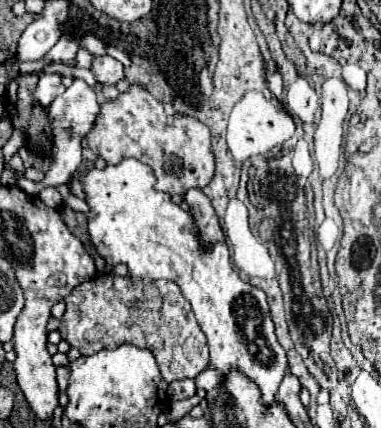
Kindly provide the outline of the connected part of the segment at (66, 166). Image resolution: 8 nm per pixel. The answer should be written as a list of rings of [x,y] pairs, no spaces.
[[[75,78],[73,84],[63,92],[63,96],[57,96],[55,102],[49,106],[49,122],[51,122],[51,128],[53,128],[53,136],[55,136],[55,144],[53,144],[53,150],[51,150],[51,168],[49,172],[45,174],[45,180],[43,182],[33,182],[33,180],[27,180],[27,178],[21,178],[17,182],[17,186],[21,190],[25,190],[29,196],[37,196],[45,186],[57,186],[57,184],[67,184],[71,174],[79,168],[83,156],[83,146],[81,146],[81,140],[89,134],[89,130],[93,128],[95,120],[99,116],[99,102],[94,89],[91,86],[87,86],[81,78]]]

